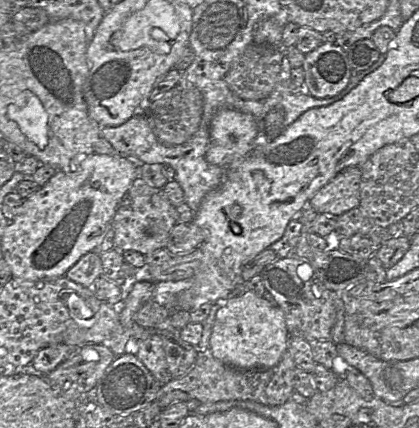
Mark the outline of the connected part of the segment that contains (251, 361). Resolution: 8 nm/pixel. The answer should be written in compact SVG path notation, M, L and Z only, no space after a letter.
M252 291L230 296L216 312L209 350L220 362L240 370L269 369L289 348L285 316L276 302L269 302Z

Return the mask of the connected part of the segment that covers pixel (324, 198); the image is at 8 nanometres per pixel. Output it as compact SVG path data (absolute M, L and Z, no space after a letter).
M348 167L319 189L309 204L319 214L339 217L360 204L360 167Z

